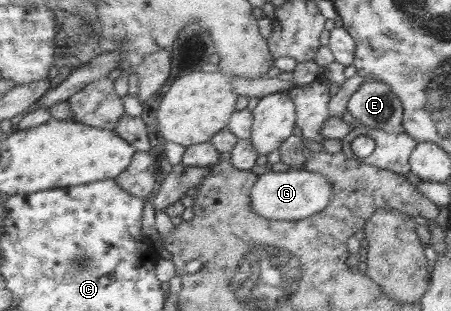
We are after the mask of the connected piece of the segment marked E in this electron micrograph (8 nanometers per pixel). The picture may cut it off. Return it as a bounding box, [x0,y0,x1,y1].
[345,80,402,134]

